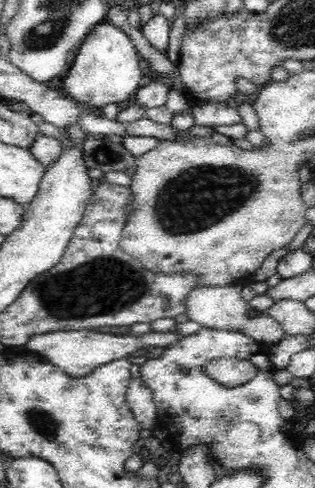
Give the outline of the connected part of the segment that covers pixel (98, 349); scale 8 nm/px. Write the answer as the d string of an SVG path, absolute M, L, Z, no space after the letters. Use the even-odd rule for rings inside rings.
M69 330L69 332L57 331L47 332L31 336L25 346L30 352L49 359L56 367L63 369L69 377L82 377L87 373L93 372L102 364L107 364L112 360L117 360L128 356L140 348L169 348L174 345L181 337L177 332L152 332L145 334L143 337L135 336L116 336L112 334L101 334L89 330Z

